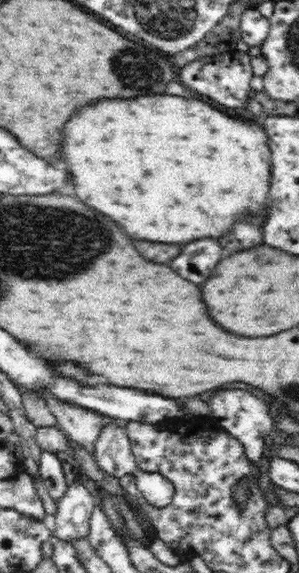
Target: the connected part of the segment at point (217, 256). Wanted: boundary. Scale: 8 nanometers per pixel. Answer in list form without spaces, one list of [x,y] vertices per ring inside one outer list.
[[[196,239],[182,245],[182,253],[170,261],[170,267],[184,279],[200,285],[210,277],[216,263],[222,259],[222,249],[212,239]]]

